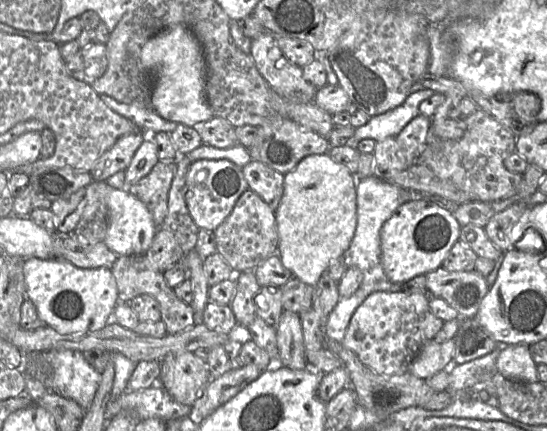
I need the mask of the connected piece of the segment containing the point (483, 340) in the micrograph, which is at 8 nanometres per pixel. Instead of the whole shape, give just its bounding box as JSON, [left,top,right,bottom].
[452,316,499,364]

